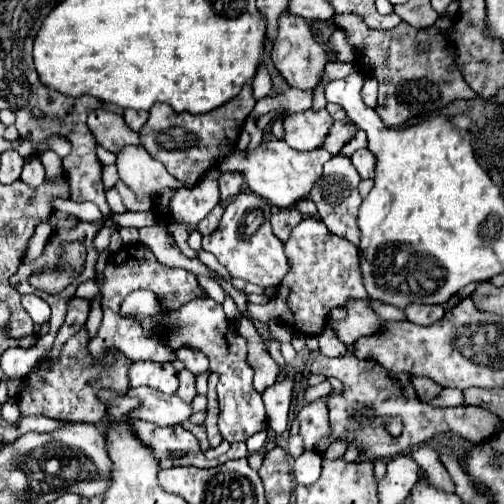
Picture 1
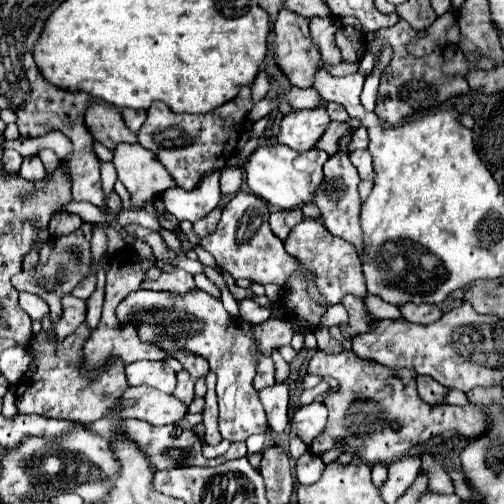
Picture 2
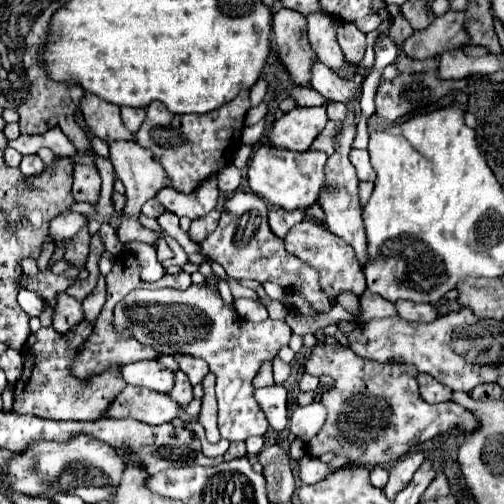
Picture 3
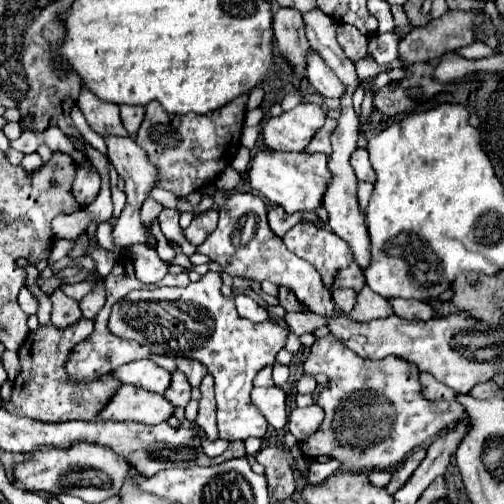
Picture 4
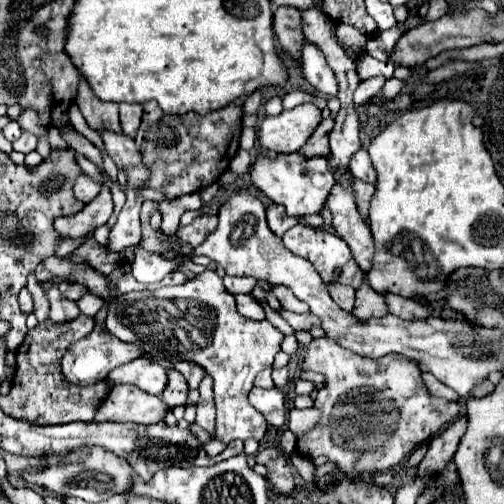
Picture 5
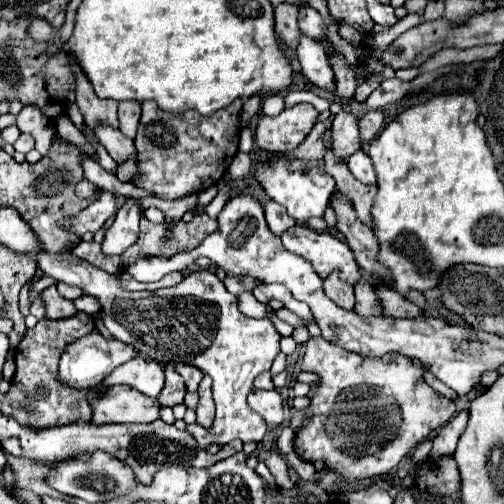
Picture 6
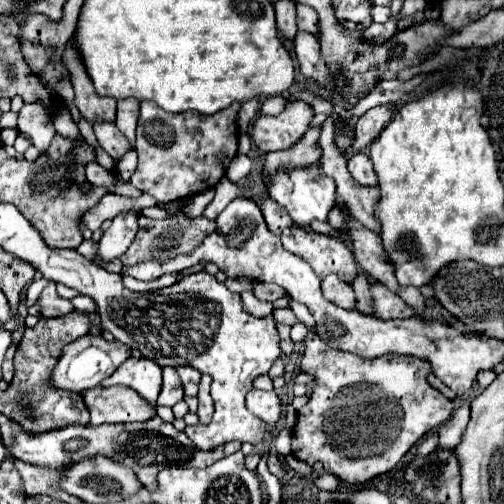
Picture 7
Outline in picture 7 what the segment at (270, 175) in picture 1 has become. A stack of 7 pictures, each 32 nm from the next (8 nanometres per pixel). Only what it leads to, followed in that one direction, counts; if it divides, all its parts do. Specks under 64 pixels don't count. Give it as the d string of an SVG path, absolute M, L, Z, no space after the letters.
M312 164L308 168L296 168L290 174L278 172L276 176L272 176L272 180L268 184L268 196L274 198L278 204L282 204L288 210L294 224L300 228L310 228L310 224L314 220L326 222L330 210L336 206L334 180L324 176L324 172L320 172L318 164Z

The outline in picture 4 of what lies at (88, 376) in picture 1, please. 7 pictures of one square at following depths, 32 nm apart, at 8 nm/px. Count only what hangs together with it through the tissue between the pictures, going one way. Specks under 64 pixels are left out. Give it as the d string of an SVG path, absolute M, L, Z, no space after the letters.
M80 318L76 324L66 328L56 328L54 324L42 324L32 330L18 350L20 372L12 386L10 400L2 400L2 408L16 416L26 416L40 422L70 422L70 420L94 420L96 412L104 408L112 392L120 386L112 376L104 380L94 380L92 384L76 384L68 380L64 372L64 360L74 344L84 340L86 328L92 328L92 320Z

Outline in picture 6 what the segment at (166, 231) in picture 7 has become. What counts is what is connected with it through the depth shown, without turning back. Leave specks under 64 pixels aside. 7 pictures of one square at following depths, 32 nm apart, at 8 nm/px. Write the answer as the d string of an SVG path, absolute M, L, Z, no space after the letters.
M200 214L200 216L194 216L190 222L184 222L182 218L178 222L174 222L172 226L166 226L164 222L160 224L154 224L146 218L140 220L140 236L136 240L136 244L132 244L120 258L122 258L122 264L124 266L130 266L134 264L138 258L152 258L152 256L158 256L158 258L172 258L174 254L178 252L188 252L188 250L194 250L208 234L212 234L214 230L218 228L216 220L214 218L208 218L206 214Z

